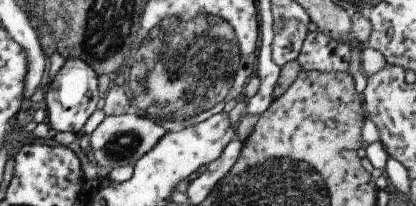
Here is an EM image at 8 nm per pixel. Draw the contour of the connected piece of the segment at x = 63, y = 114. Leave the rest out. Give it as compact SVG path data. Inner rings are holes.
M68 58L60 70L52 76L48 90L44 94L43 104L46 105L44 122L56 133L72 132L76 134L81 131L86 120L94 112L96 103L101 97L97 88L97 76L92 68L78 58Z

